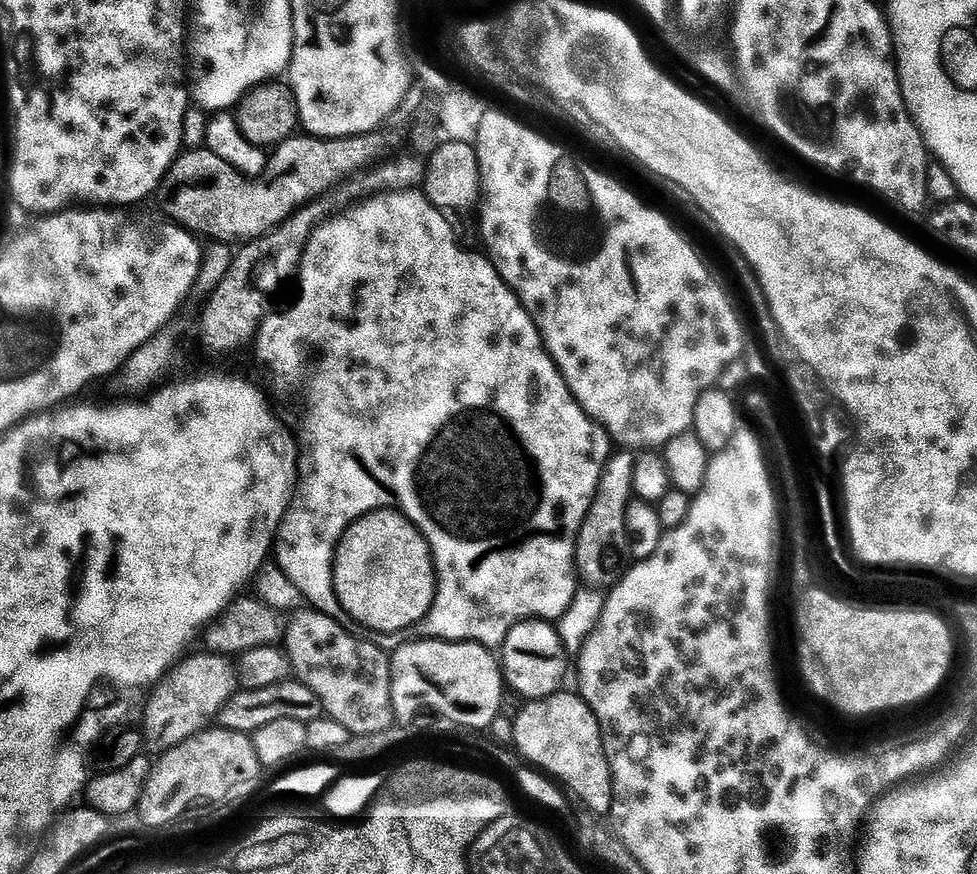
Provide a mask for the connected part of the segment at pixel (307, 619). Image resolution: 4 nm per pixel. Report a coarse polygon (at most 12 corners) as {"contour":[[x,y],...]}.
{"contour":[[311,606],[282,651],[352,736],[393,727],[392,662]]}

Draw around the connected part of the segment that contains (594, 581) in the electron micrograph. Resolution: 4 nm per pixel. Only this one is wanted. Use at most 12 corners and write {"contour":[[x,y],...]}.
{"contour":[[635,455],[609,459],[576,543],[576,573],[604,590],[608,548],[627,541]]}

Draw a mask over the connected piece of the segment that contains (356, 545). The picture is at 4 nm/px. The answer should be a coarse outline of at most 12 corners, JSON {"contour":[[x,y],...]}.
{"contour":[[397,509],[344,533],[339,602],[371,631],[424,620],[436,568]]}

